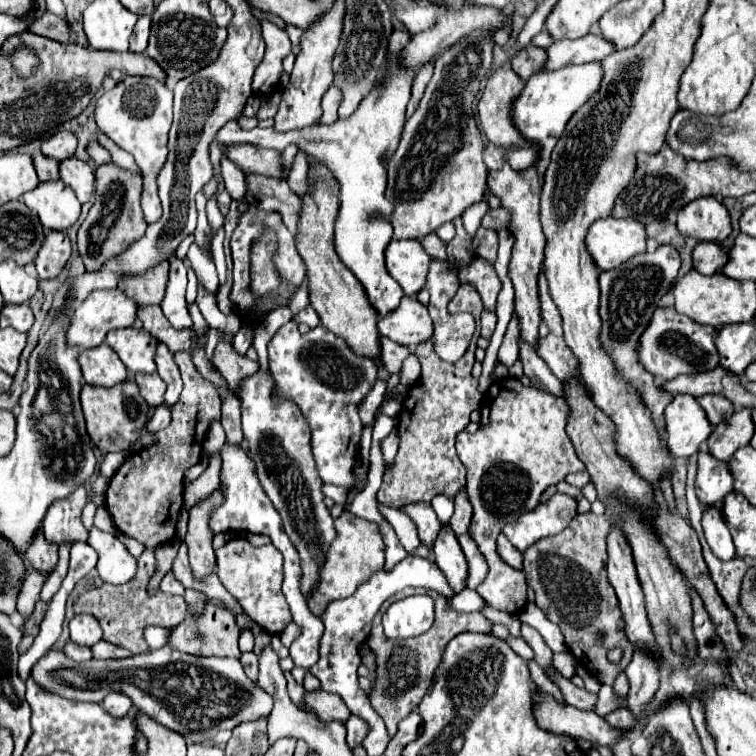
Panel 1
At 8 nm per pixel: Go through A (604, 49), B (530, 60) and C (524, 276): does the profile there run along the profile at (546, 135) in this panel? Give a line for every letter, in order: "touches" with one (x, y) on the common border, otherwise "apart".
A: touches (572, 64)
B: touches (534, 74)
C: touches (538, 173)

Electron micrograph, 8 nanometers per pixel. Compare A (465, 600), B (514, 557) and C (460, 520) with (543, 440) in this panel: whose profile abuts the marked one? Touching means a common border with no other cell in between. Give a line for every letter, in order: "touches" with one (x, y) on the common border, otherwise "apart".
A: touches (480, 595)
B: touches (502, 558)
C: touches (471, 508)

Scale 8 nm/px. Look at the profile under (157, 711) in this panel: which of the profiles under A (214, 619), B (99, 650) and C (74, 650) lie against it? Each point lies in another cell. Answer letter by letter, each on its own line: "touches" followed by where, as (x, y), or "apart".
A: touches (201, 655)
B: touches (112, 658)
C: touches (75, 660)

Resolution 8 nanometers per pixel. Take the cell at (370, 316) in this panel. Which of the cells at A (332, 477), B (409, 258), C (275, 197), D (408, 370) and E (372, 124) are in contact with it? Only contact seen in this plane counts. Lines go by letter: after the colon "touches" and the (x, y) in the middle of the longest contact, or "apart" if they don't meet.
A: touches (348, 345)
B: apart
C: touches (299, 217)
D: apart
E: touches (334, 236)

